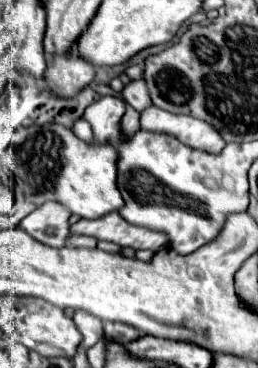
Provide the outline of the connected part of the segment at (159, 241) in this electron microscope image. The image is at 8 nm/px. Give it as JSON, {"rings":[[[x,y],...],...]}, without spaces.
{"rings":[[[118,211],[102,215],[98,219],[80,219],[70,229],[72,229],[72,233],[84,233],[84,235],[92,235],[98,239],[106,239],[106,241],[112,241],[120,247],[128,245],[122,249],[122,253],[126,257],[136,257],[133,249],[160,251],[160,249],[168,247],[166,233],[152,231],[148,227],[130,225],[126,219],[122,219],[122,215]]]}

